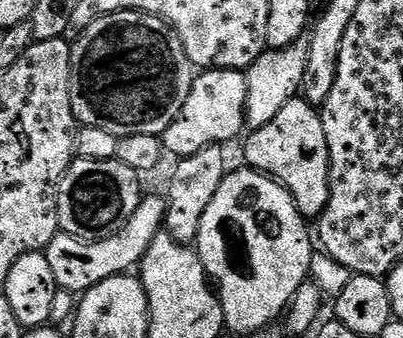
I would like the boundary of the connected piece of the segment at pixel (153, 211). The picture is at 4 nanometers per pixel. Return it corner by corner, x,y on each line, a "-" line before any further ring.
145,195
140,201
138,210
130,217
130,222
105,240
79,240
73,236
57,234
48,244
46,255
50,262
50,270
54,270
57,289
75,294
83,294
106,282
106,278
114,278
131,273
143,260
148,247
154,238
165,227
164,219
168,213
168,202
163,195

